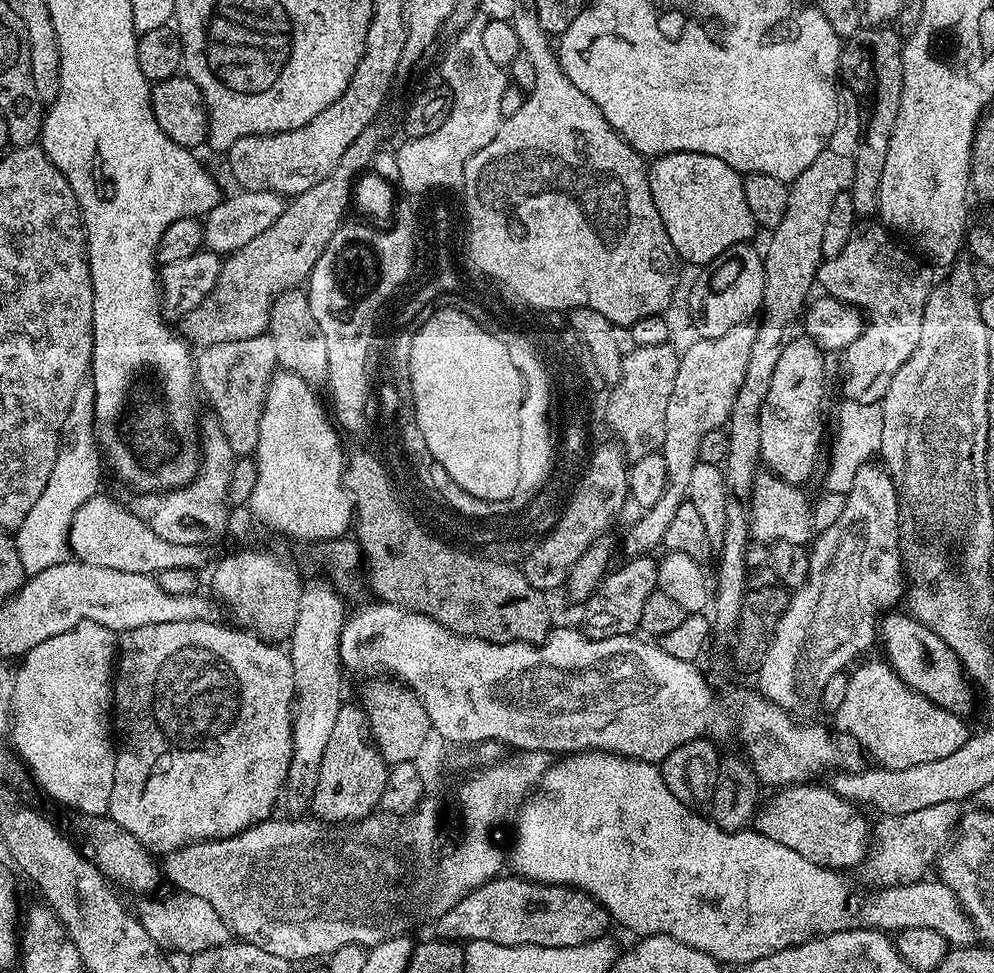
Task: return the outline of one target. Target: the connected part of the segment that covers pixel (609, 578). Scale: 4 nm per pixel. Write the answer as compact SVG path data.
M655 555L633 556L623 562L625 564L621 568L613 567L593 590L591 596L583 601L582 631L592 640L633 635L642 622L642 609L646 606L646 598L650 598L650 594L657 591L658 560Z

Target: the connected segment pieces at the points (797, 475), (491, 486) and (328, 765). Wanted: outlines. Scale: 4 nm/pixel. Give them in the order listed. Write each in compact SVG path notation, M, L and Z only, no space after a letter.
M807 338L789 339L788 345L774 366L774 378L770 378L770 390L766 390L766 402L762 402L760 415L760 458L763 467L772 475L782 478L788 484L807 485L812 471L816 468L816 459L820 456L820 443L824 440L824 424L820 421L820 411L824 408L824 360L825 353L819 346Z
M440 312L436 320L426 320L420 329L414 331L413 344L410 346L409 382L412 389L413 406L416 409L416 420L421 428L422 438L426 440L430 454L441 464L443 470L466 493L476 495L480 499L485 496L498 496L504 492L512 492L510 484L516 484L516 407L520 405L520 380L516 376L516 368L512 368L512 360L504 353L504 348L492 340L492 330L476 328L472 320L464 320L464 316L456 316L456 312Z
M341 703L334 731L326 745L326 754L318 766L318 782L314 786L310 812L315 819L325 822L361 820L380 808L382 790L390 765L376 748L372 733L368 731L368 715L359 703Z

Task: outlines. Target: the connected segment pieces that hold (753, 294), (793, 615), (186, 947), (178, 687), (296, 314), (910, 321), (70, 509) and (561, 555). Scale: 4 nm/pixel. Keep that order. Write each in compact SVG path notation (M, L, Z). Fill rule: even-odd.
M748 242L734 245L727 254L707 265L697 278L688 296L688 308L701 337L718 338L726 334L726 330L734 330L734 326L749 323L761 311L764 303L764 257L752 246Z
M879 463L864 464L862 470L858 470L858 478L854 478L854 486L846 494L846 510L842 510L838 519L831 521L825 527L828 529L821 536L819 533L811 545L808 580L791 593L788 609L774 630L766 658L762 658L758 673L760 695L787 712L799 714L811 704L819 705L820 691L826 682L830 682L834 674L844 672L859 652L874 644L882 614L895 609L906 592L906 571L900 543L901 519L900 500L896 496L892 475Z
M187 894L172 895L176 896L160 896L157 900L148 900L152 898L141 899L144 901L137 908L134 908L135 915L138 917L140 925L146 930L146 934L150 934L150 938L154 938L156 945L164 949L165 953L188 952L187 954L195 954L229 943L230 933L226 922L222 922L222 918L218 918L218 910L214 910L214 906L210 906L210 902L206 898Z
M195 620L194 622L158 622L154 626L138 626L134 630L123 633L118 640L118 659L114 665L114 728L118 733L118 747L116 750L116 765L114 766L114 790L110 790L110 806L108 807L108 816L118 824L122 830L129 831L134 838L141 841L145 848L156 850L171 850L181 848L187 844L197 844L203 840L221 840L237 836L239 832L244 832L248 828L253 828L255 824L262 820L269 819L276 808L276 799L281 799L288 782L288 771L290 770L290 758L292 757L292 718L294 715L294 701L296 699L296 687L294 686L294 666L292 657L283 647L269 642L251 631L245 630L240 626L231 626L227 628L224 624L216 624L209 620Z
M303 287L283 292L272 303L267 335L272 337L276 362L281 369L298 374L313 386L319 385L319 380L320 383L327 381L326 338L322 338L322 330L318 322L314 322L314 314L310 314L308 294Z
M857 223L842 254L824 260L816 271L816 284L833 299L855 305L856 296L864 296L866 323L862 334L842 353L844 381L840 384L843 399L858 404L879 404L890 386L890 378L898 374L898 366L914 354L922 334L922 314L934 287L931 274L891 238L883 223Z
M91 382L78 386L68 421L64 423L64 435L60 438L58 458L54 458L54 470L50 470L50 479L46 481L46 490L42 490L38 502L34 502L30 514L26 514L22 526L14 530L18 558L22 562L25 577L50 570L50 566L58 566L63 560L69 559L68 535L74 514L78 514L82 502L94 498L101 491L102 453L96 443L95 402Z
M619 444L601 447L596 458L585 465L580 474L577 498L562 514L562 518L540 543L528 552L522 563L524 577L540 592L551 593L551 588L565 587L570 570L586 550L605 535L604 531L616 520L616 515L629 503L628 462Z

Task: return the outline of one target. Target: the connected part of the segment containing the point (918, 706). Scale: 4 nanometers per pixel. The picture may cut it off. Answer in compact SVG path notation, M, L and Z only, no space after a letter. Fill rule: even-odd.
M880 658L848 676L846 698L838 706L834 720L843 735L852 737L867 755L869 752L879 767L890 770L906 770L922 762L946 758L970 735L970 729L957 713L948 712L913 688L907 688L894 669Z

